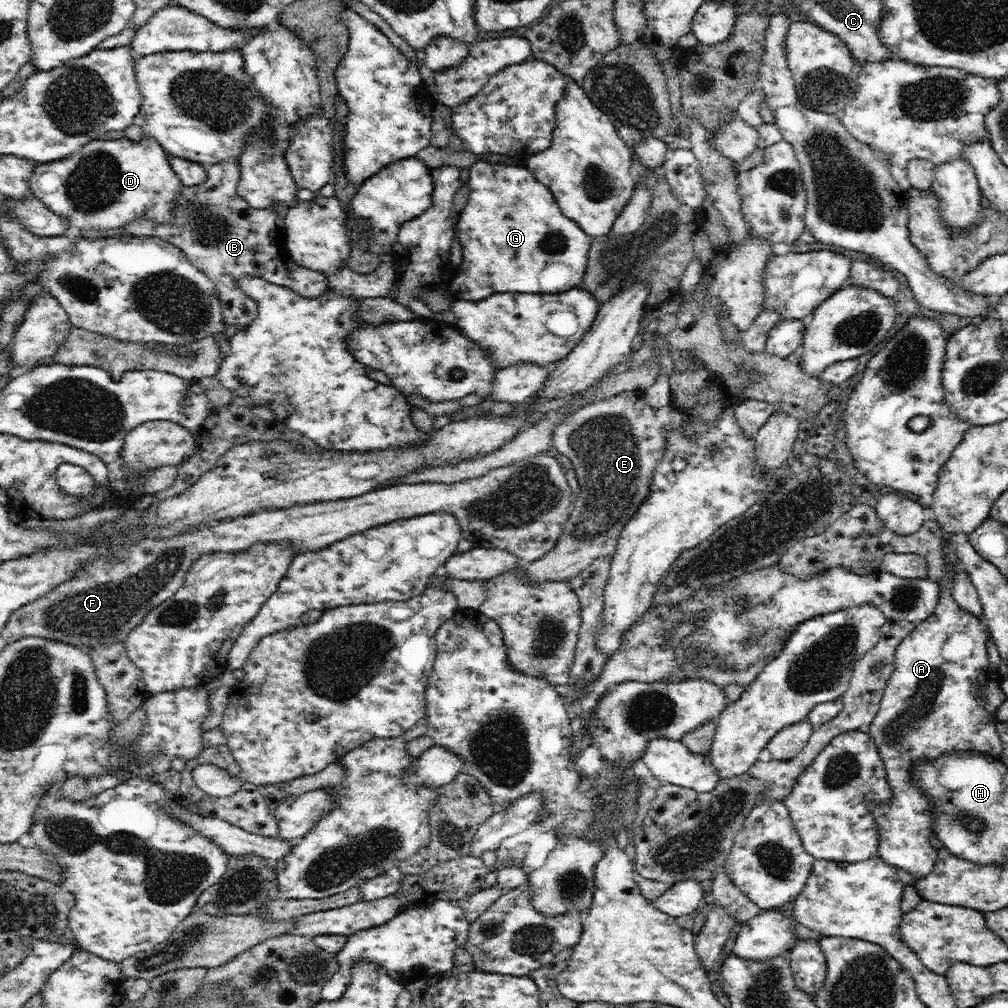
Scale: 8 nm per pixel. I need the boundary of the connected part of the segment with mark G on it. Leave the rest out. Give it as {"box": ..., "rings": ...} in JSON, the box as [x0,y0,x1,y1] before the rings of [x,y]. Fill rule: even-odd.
{"box":[448,160,593,300],"rings":[[[487,160],[477,161],[470,169],[469,196],[466,206],[458,214],[454,228],[455,238],[460,241],[462,260],[456,264],[456,278],[448,284],[454,300],[484,299],[494,292],[519,292],[533,294],[556,294],[582,285],[586,272],[590,242],[593,235],[586,232],[574,220],[565,217],[550,189],[521,166],[491,164]],[[546,282],[546,288],[540,286]]]}

